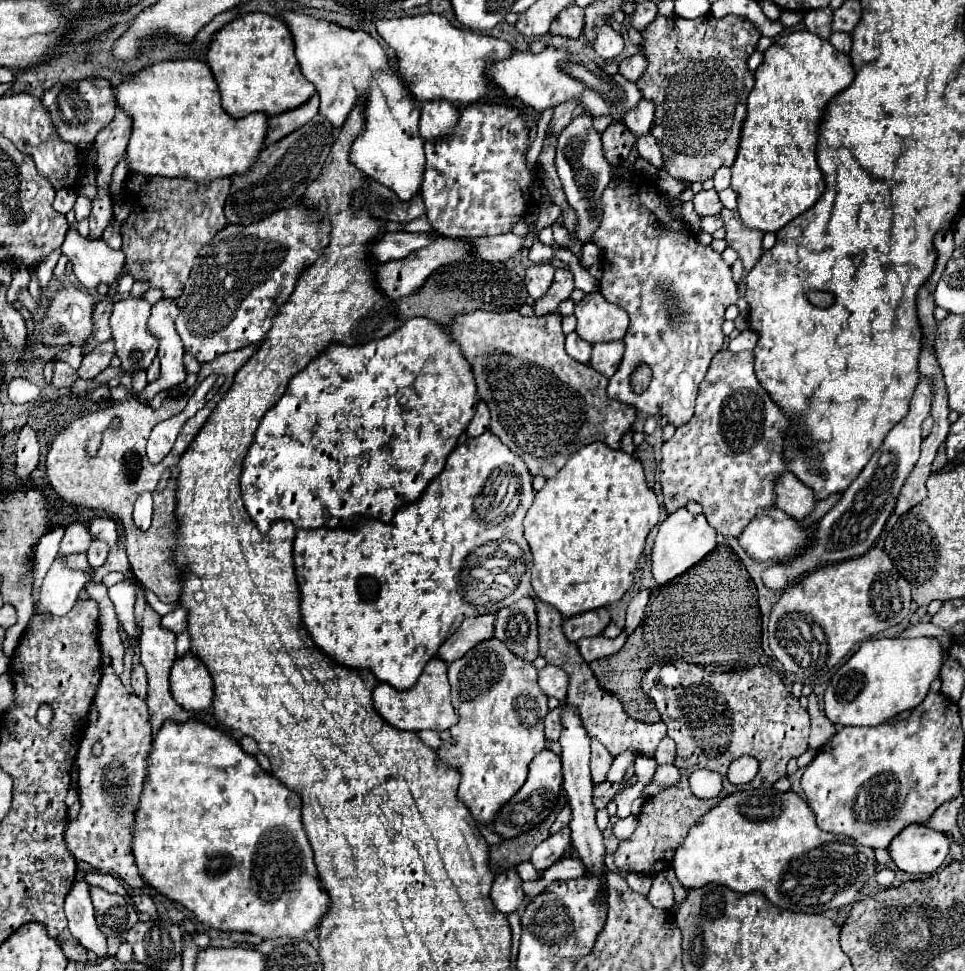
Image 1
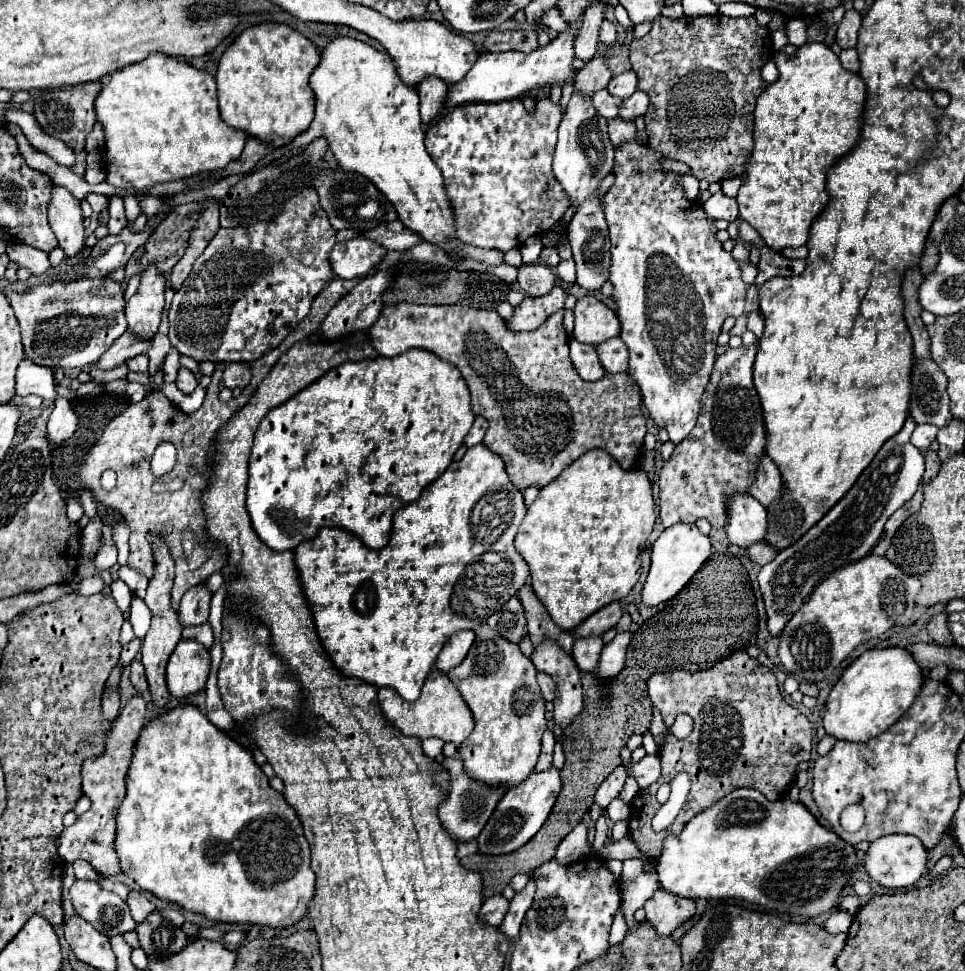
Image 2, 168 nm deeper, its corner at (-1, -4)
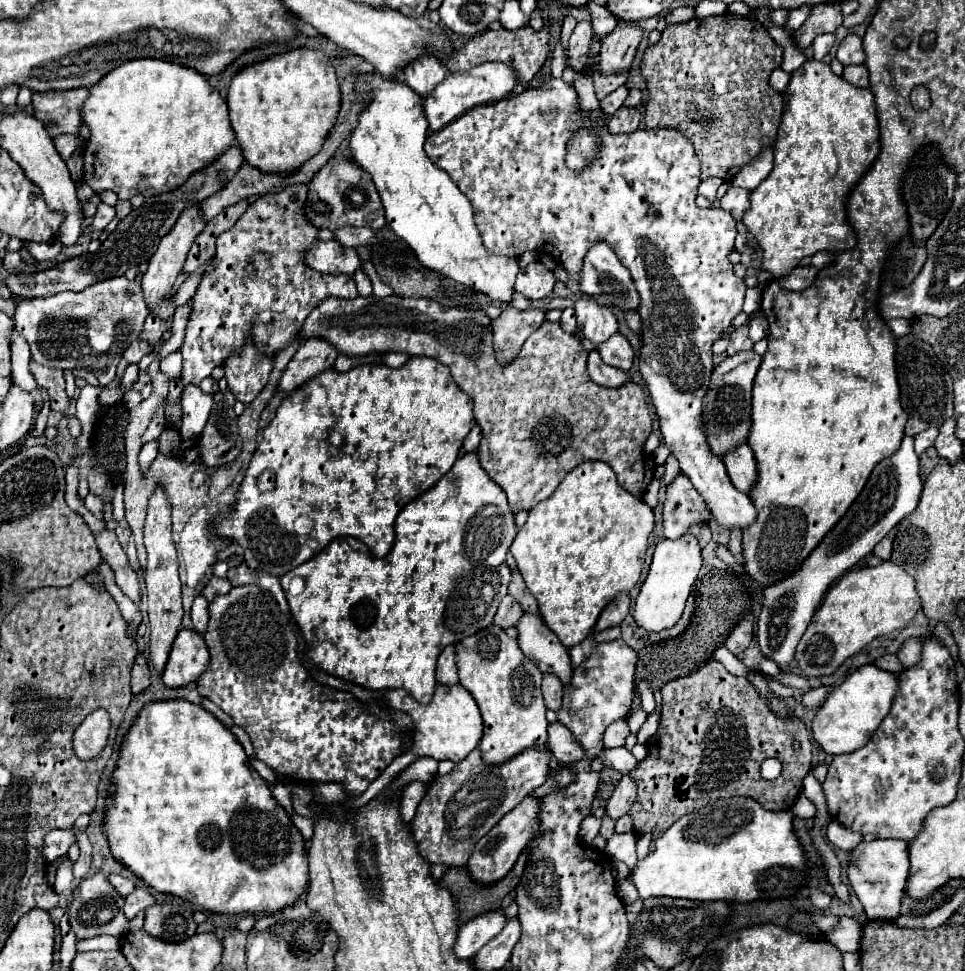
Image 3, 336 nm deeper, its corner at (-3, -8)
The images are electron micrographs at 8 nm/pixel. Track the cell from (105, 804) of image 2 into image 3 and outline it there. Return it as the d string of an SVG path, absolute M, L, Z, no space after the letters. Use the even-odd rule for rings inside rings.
M52 830L46 838L44 838L44 858L48 862L60 858L60 856L66 856L68 848L76 842L76 836L74 832L70 830Z

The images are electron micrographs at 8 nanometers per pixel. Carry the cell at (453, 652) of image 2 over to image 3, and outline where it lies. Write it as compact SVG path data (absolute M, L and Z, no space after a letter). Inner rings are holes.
M450 644L442 650L438 658L438 668L436 668L436 678L442 684L456 684L458 682L458 672L456 672L456 644Z

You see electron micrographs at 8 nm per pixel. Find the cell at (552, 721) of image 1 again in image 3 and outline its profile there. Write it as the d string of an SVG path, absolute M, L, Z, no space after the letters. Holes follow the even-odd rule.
M472 750L448 774L436 774L412 820L420 854L432 864L464 866L476 842L488 834L504 814L520 804L524 796L546 782L550 760L550 750L524 750L504 764L484 764L480 762L480 750Z

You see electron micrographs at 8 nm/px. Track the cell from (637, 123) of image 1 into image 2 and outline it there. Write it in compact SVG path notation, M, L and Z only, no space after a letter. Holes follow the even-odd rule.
M636 90L632 96L622 100L618 116L626 120L634 120L638 116L644 116L646 110L648 110L648 96L642 90Z

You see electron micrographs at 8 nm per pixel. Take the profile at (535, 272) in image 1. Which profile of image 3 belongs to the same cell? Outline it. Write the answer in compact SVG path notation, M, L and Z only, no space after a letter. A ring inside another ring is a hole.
M532 262L526 268L518 272L516 278L516 292L524 294L530 300L546 298L556 284L556 278L550 268L546 268L542 262Z

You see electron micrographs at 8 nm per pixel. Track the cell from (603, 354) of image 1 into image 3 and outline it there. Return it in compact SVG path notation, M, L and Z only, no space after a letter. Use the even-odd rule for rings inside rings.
M614 334L610 340L606 340L600 348L596 348L602 356L602 360L608 366L614 366L618 370L630 370L632 360L634 360L634 350L628 344L628 340L622 334Z

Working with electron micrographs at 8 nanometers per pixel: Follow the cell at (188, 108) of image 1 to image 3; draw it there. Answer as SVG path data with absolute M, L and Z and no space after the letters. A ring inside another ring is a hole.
M152 58L126 62L118 66L118 70L106 74L96 86L90 88L82 116L84 124L88 124L92 132L84 148L84 182L96 192L114 190L120 200L130 200L136 194L150 198L176 190L192 172L206 168L236 140L228 120L226 102L208 84L204 74L188 66L176 66L174 62L160 62Z

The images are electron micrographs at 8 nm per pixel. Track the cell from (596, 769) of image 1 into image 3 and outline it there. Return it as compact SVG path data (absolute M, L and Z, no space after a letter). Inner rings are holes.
M622 776L622 780L616 784L612 796L608 798L606 814L612 820L618 820L620 816L628 814L630 806L634 804L634 800L636 800L636 784L632 782L630 776Z

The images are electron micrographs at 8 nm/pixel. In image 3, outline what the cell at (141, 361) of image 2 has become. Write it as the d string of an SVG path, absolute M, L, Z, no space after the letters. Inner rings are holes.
M134 340L134 342L128 346L128 350L124 352L124 360L128 360L128 364L138 364L138 362L140 362L146 354L150 354L152 350L154 350L152 346Z

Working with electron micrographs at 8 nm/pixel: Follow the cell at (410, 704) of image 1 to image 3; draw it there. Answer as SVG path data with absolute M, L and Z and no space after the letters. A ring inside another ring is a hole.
M438 684L434 690L434 696L432 696L432 702L426 706L418 704L406 690L384 690L382 698L384 698L384 704L388 708L400 710L412 718L412 722L414 722L414 748L412 748L412 752L394 758L392 763L369 785L364 793L357 797L348 798L344 802L346 808L361 808L368 804L418 756L432 756L436 760L448 758L452 762L460 762L462 758L466 758L468 752L472 752L478 746L478 742L482 738L482 716L480 716L478 704L470 696L470 692L466 688L462 688L460 684L452 684L452 686Z

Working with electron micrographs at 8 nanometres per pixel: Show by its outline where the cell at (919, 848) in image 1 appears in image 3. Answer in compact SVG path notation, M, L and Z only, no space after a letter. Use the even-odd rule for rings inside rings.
M888 838L888 840L872 840L868 844L858 844L852 850L852 858L848 862L850 884L870 920L900 916L900 900L908 882L908 874L910 874L910 854L908 854L908 844L904 840Z

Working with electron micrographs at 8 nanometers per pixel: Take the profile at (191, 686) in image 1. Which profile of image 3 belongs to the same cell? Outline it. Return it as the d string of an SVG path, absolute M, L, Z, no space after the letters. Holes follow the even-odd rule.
M182 628L172 646L162 682L168 688L180 688L196 682L208 666L208 658L210 654L204 638L200 638L200 634L194 634L194 630Z

